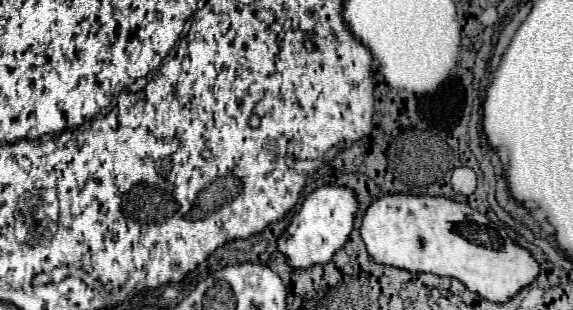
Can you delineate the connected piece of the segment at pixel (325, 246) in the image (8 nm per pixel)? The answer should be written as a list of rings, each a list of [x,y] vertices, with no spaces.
[[[323,185],[311,191],[301,203],[301,209],[293,215],[289,227],[277,239],[277,249],[279,253],[285,255],[285,263],[291,269],[307,269],[311,265],[331,261],[333,253],[345,245],[353,229],[355,211],[357,211],[357,201],[353,191],[347,187]]]

